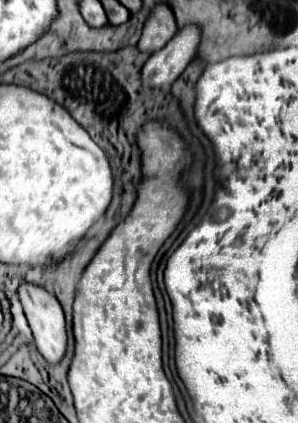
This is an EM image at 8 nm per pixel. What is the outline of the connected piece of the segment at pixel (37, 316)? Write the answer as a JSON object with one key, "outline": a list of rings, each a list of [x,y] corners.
{"outline":[[[21,283],[19,299],[31,325],[37,349],[49,363],[59,363],[67,349],[65,315],[57,297],[41,285]]]}

